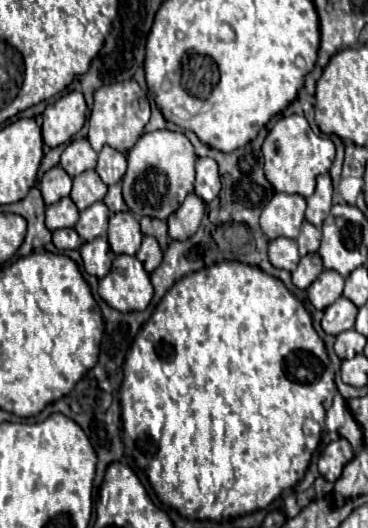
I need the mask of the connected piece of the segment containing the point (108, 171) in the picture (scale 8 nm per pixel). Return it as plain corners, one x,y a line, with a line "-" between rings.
104,146
98,156
96,172
102,178
102,182
108,186
120,182
122,176
126,174
126,156
112,146

